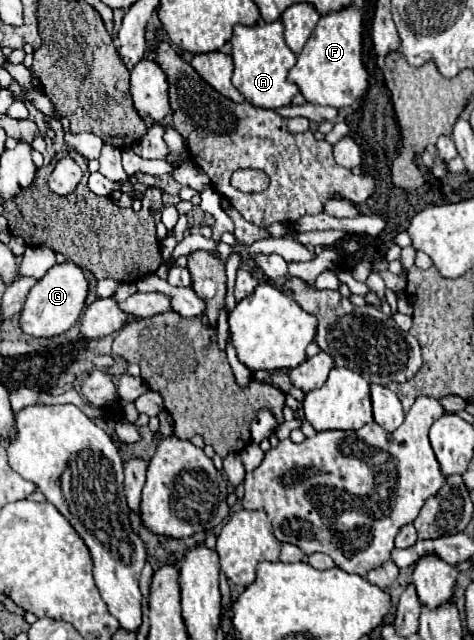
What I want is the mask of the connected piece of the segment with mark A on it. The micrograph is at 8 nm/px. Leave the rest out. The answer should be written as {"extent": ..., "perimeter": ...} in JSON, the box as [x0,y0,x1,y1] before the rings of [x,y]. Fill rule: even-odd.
{"extent":[232,20,298,110],"perimeter":[[[274,20],[270,24],[254,24],[244,26],[236,24],[232,34],[232,58],[234,58],[234,76],[232,84],[244,94],[244,98],[260,108],[276,110],[292,102],[298,86],[288,82],[288,70],[296,64],[296,54],[284,42],[284,24],[282,20]]]}

